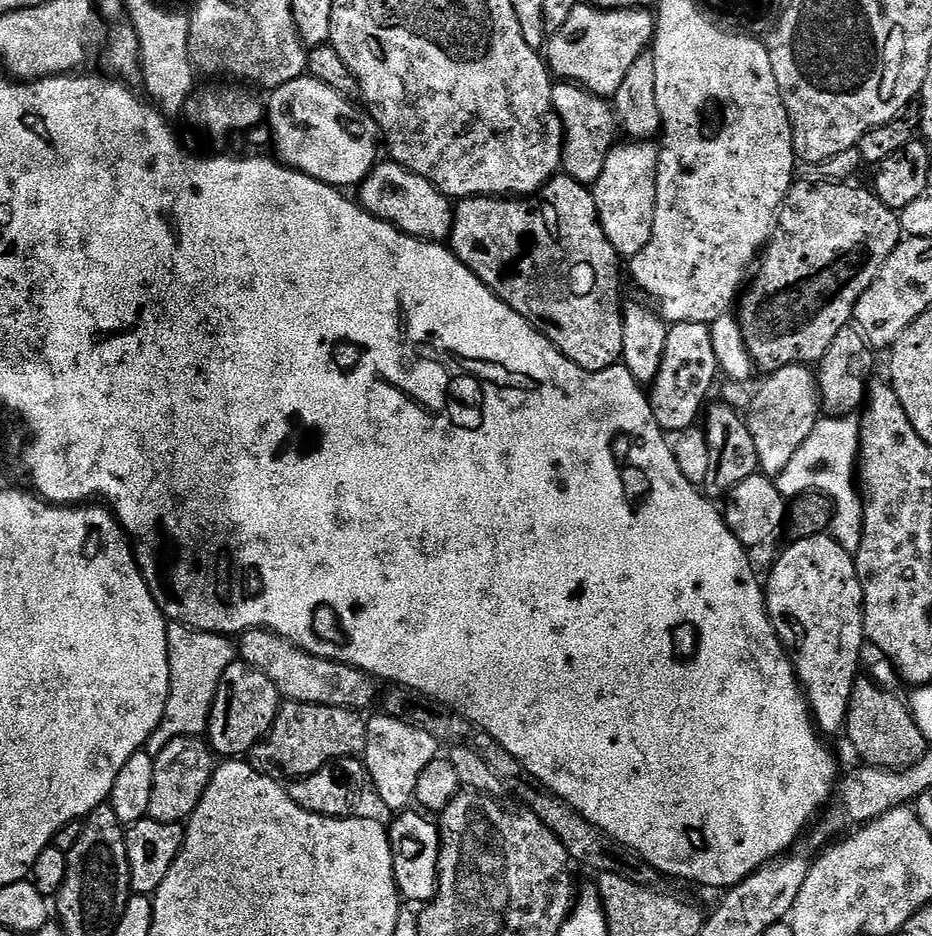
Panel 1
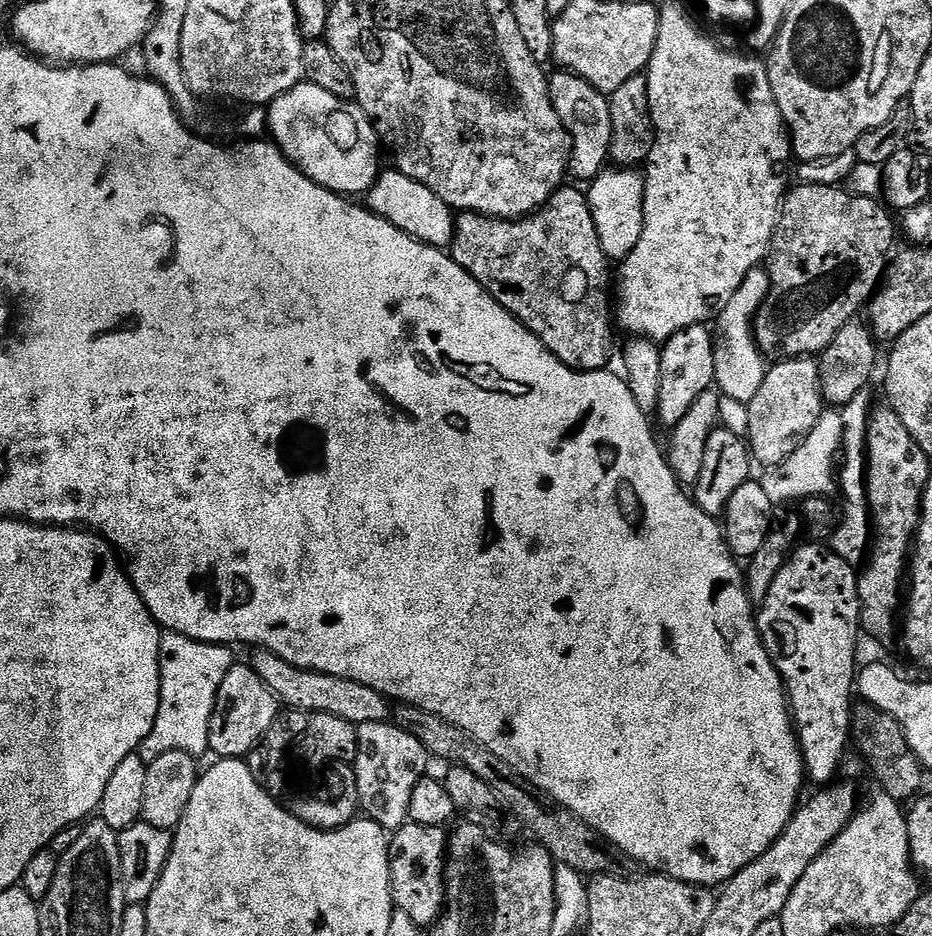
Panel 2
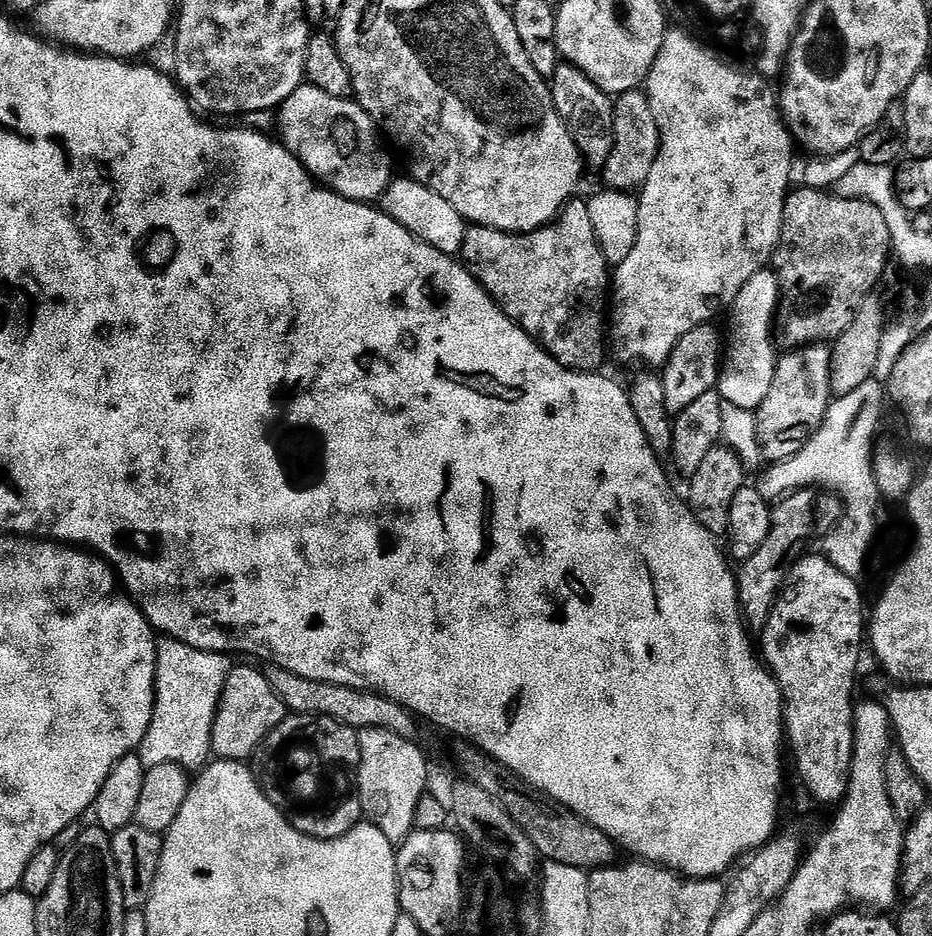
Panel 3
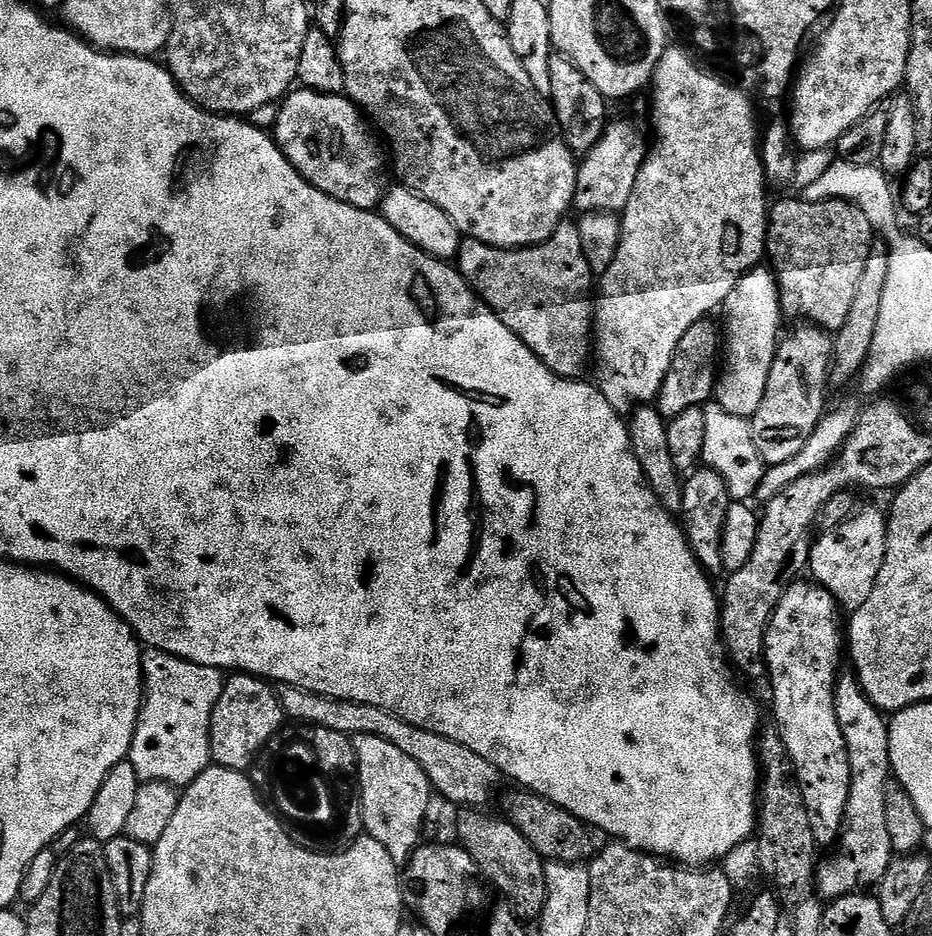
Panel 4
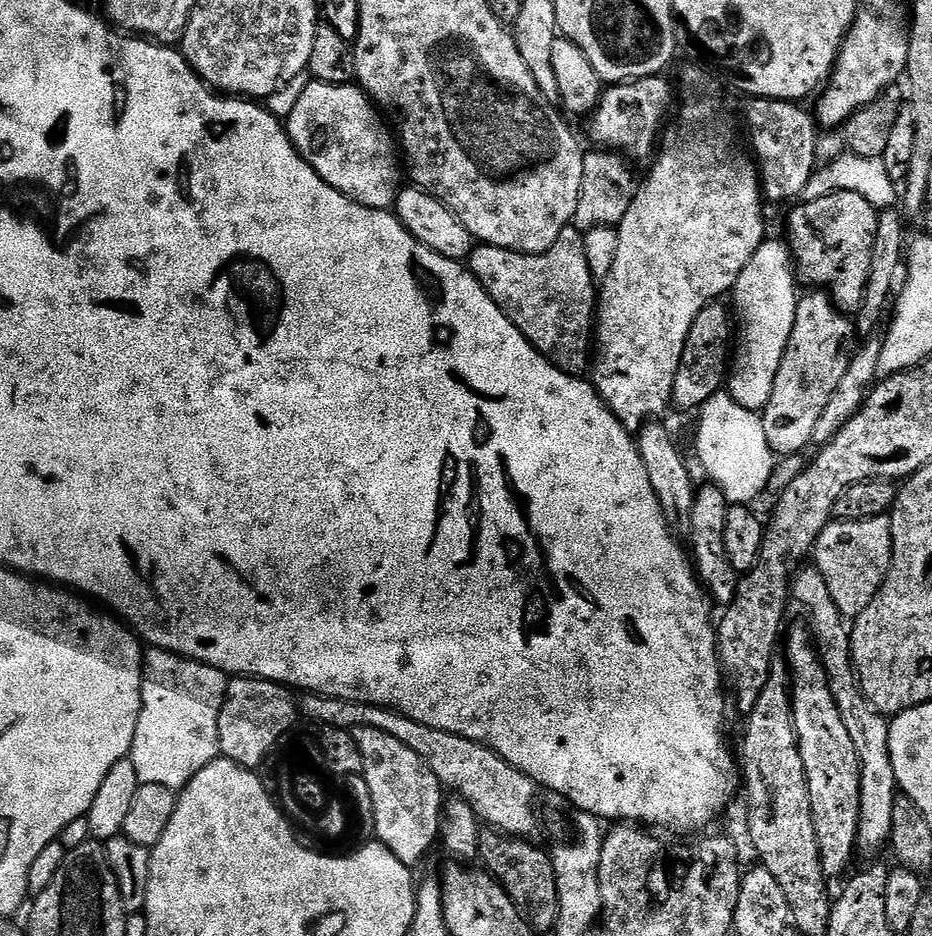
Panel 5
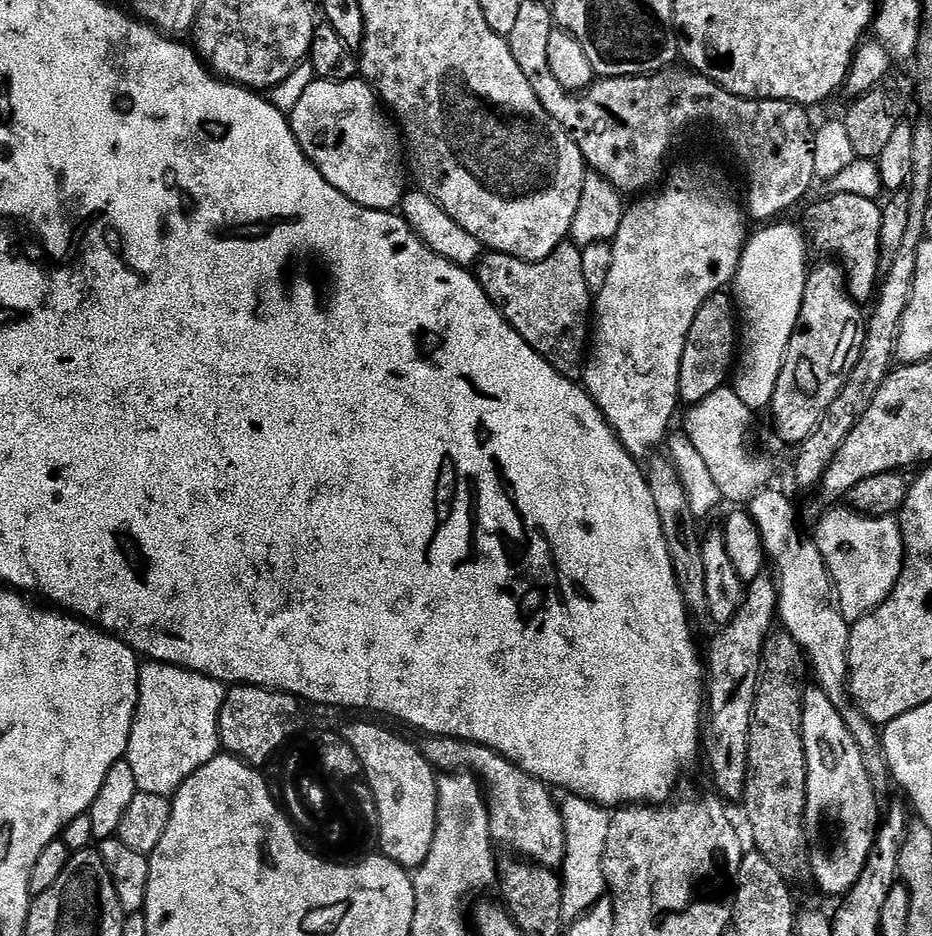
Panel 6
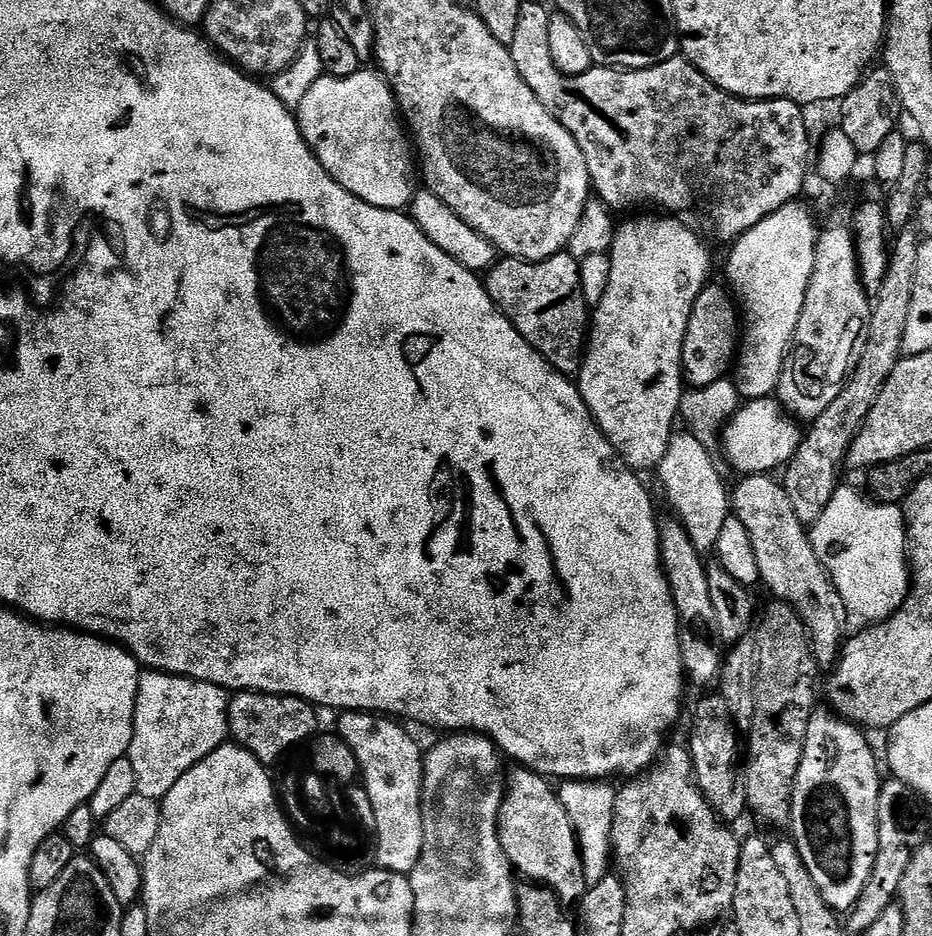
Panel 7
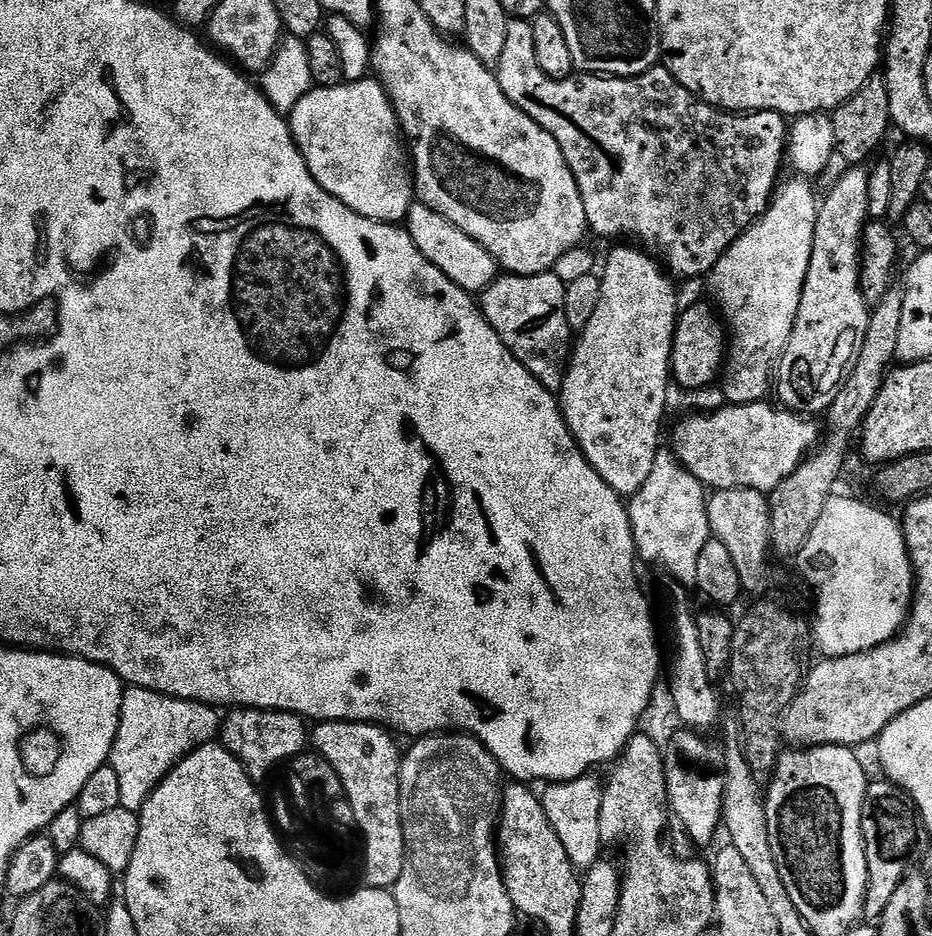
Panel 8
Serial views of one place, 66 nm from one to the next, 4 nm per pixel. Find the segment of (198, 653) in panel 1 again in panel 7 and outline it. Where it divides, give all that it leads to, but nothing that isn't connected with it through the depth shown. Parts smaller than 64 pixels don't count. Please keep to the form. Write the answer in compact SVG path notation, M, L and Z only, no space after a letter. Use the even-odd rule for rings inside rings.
M145 671L138 682L132 741L126 759L134 766L136 795L163 801L170 786L202 758L214 754L229 739L228 701L225 689L201 680L187 680L169 672Z

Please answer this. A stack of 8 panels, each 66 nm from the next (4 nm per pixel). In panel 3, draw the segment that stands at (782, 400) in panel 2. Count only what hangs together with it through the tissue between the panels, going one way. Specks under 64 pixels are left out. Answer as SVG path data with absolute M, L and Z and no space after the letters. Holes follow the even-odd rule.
M824 344L788 350L777 359L770 394L766 394L766 402L762 402L762 406L755 411L757 440L765 461L785 460L798 454L798 450L802 450L807 440L822 426L828 405L833 399L831 365L832 350Z

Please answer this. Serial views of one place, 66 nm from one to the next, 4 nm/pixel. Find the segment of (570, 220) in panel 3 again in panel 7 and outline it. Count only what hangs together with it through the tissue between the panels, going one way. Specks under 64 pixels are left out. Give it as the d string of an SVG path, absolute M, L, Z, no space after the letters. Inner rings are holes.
M565 250L556 256L540 258L537 264L527 264L524 260L504 260L492 265L486 272L488 296L496 307L524 336L524 341L556 372L569 378L575 377L584 361L586 337L590 331L590 307L583 298L579 282L580 261Z

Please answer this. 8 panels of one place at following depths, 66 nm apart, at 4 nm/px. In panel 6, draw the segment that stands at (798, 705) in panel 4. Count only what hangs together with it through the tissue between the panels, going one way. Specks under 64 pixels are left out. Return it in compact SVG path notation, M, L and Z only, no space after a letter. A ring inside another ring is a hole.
M815 686L804 688L802 738L808 771L806 810L804 811L804 837L808 839L808 868L822 891L840 898L851 890L854 882L858 882L866 866L866 858L872 849L872 842L878 831L878 812L876 816L876 800L873 796L875 793L864 765L864 752L858 750L858 742L854 742L834 702L830 702L823 690Z

